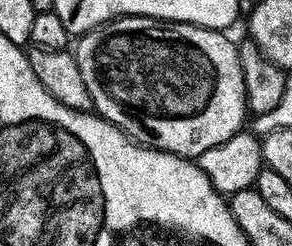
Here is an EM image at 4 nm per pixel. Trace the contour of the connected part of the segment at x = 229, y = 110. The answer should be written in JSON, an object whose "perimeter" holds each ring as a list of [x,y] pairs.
{"perimeter":[[[125,16],[87,33],[76,43],[79,45],[74,45],[73,55],[77,66],[81,66],[81,75],[85,77],[85,86],[89,86],[98,115],[144,148],[155,148],[195,162],[209,150],[221,147],[242,133],[243,123],[249,120],[239,44],[229,37],[192,24],[172,24],[148,16]]]}

